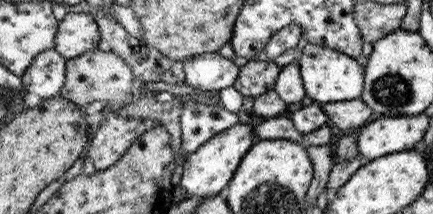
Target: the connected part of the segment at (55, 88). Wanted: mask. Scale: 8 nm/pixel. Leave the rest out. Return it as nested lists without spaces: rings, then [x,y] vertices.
[[[54,49],[42,52],[21,77],[24,89],[42,99],[58,96],[65,84],[65,63]]]

